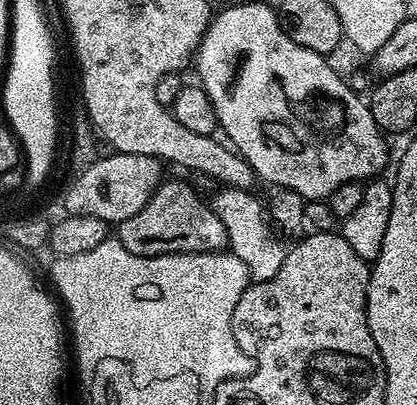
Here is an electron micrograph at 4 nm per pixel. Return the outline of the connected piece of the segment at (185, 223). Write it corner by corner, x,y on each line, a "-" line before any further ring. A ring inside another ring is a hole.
166,178
155,189
155,193
127,221
116,224
115,237
127,249
139,257
159,257
175,253
211,253
224,251
229,246
227,229
212,211
210,204
193,192
189,183
181,179

